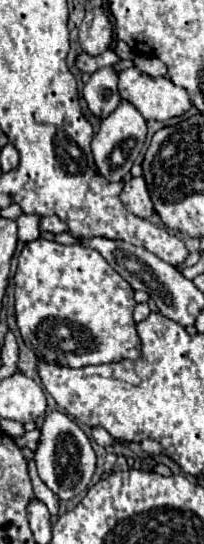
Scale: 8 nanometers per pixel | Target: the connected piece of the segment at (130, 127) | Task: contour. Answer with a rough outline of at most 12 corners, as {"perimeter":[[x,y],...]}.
{"perimeter":[[128,100],[92,140],[102,176],[130,172],[146,140],[146,120]]}

